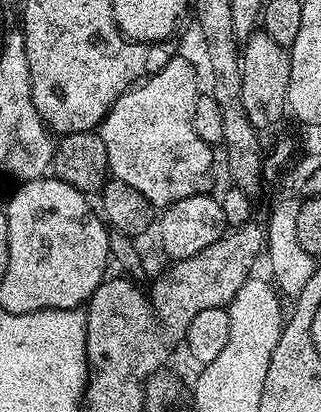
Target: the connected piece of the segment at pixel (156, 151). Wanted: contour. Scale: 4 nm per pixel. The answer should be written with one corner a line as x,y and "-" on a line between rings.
172,57
156,74
150,74
139,84
118,96
98,127
102,144
106,144
108,169
111,177
130,184
137,192
142,192
146,200
157,208
186,200
186,196
209,193
212,186
213,147
194,132
194,104
202,93
200,78
188,58

